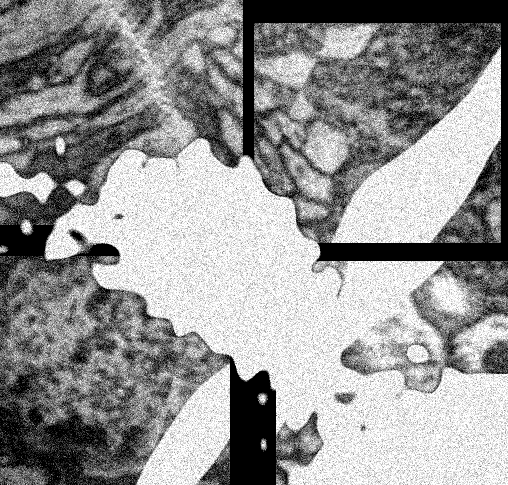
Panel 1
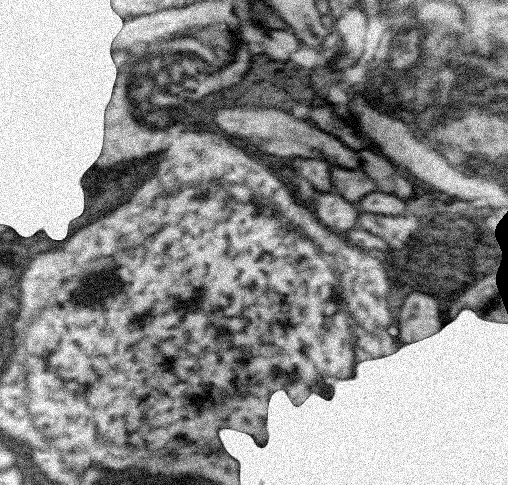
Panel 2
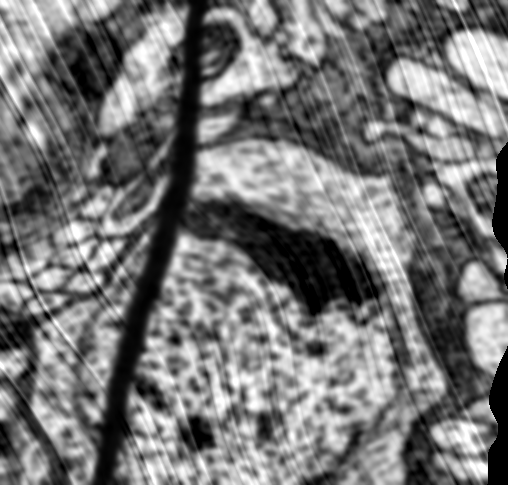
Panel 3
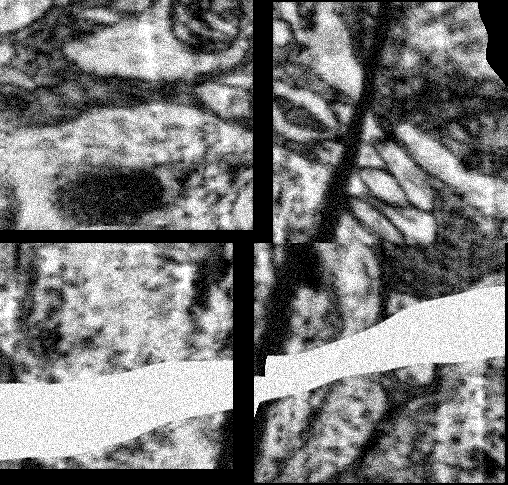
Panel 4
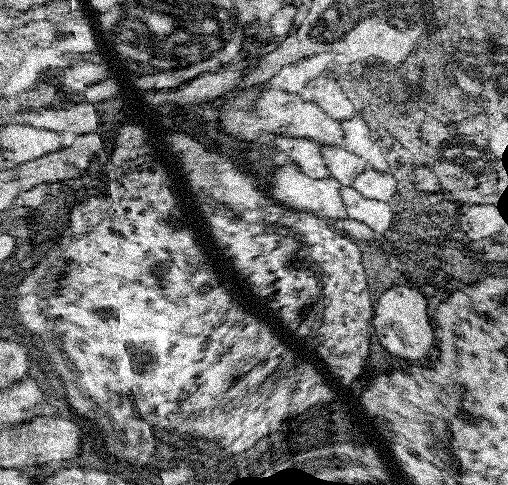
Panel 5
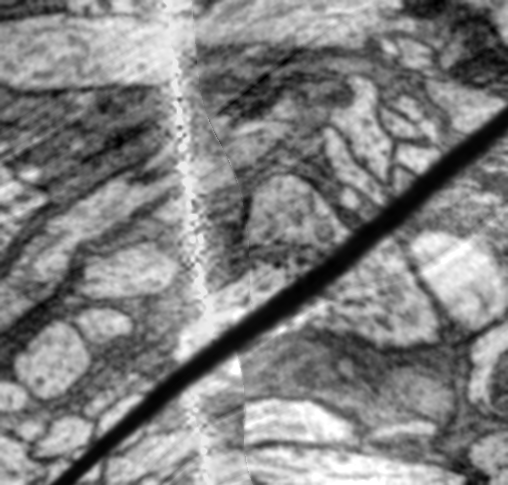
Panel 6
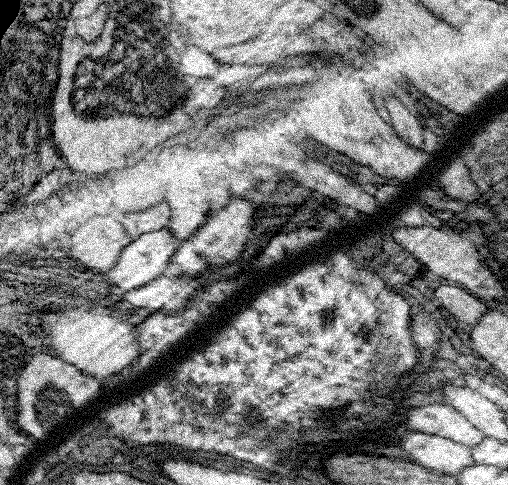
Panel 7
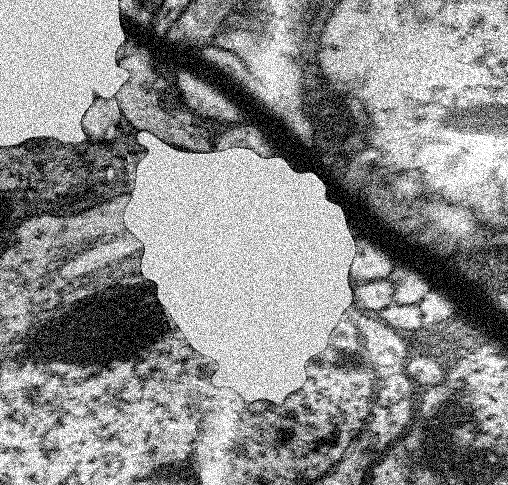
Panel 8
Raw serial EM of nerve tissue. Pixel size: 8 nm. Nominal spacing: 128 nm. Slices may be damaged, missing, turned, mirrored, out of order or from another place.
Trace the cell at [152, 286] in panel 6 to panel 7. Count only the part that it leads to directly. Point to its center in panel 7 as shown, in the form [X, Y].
[447, 255]

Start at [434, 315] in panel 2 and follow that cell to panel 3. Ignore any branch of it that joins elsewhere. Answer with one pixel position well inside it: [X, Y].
[11, 361]

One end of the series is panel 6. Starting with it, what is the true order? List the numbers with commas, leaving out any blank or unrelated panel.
6, 7, 1, 5, 2, 4, 3, 8

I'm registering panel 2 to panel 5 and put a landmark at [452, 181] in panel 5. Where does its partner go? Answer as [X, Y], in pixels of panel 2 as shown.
[476, 191]

